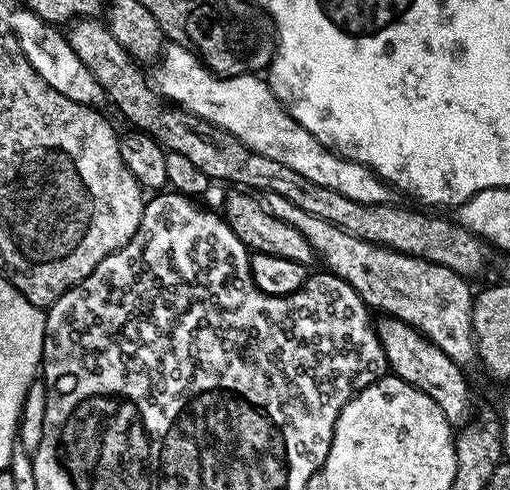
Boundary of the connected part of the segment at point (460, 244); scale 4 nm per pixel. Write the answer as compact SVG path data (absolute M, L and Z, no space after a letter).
M96 17L74 18L66 26L65 36L69 47L73 47L77 59L81 59L81 63L85 63L85 67L89 67L89 71L93 71L97 83L101 83L101 87L107 92L107 101L110 104L115 104L135 124L132 126L156 137L164 149L185 155L185 159L190 159L195 166L201 167L201 171L205 171L205 175L212 182L228 181L231 187L238 187L243 191L254 191L259 195L268 193L281 195L282 198L289 199L291 203L296 204L302 211L309 211L309 215L313 215L317 219L325 219L329 223L341 227L341 231L345 231L357 239L405 255L420 257L426 261L437 263L441 267L449 267L449 271L457 271L457 275L468 279L475 279L475 276L490 263L491 253L493 254L492 246L482 237L478 237L476 233L459 224L458 220L446 221L443 217L430 217L427 213L418 213L415 209L402 209L399 205L378 205L378 200L375 199L369 203L349 199L345 195L341 195L341 191L321 187L317 183L305 179L305 175L297 175L297 171L293 171L293 167L285 167L285 163L277 163L277 159L269 159L269 155L261 155L257 151L245 147L245 143L241 143L241 139L229 135L221 127L210 125L205 119L195 117L187 110L168 103L160 97L154 84L148 78L147 81L143 78L142 71L138 69L140 66L125 51L125 47L121 47L121 43L117 43L117 39L113 39L113 35L107 30L106 24L102 20Z

